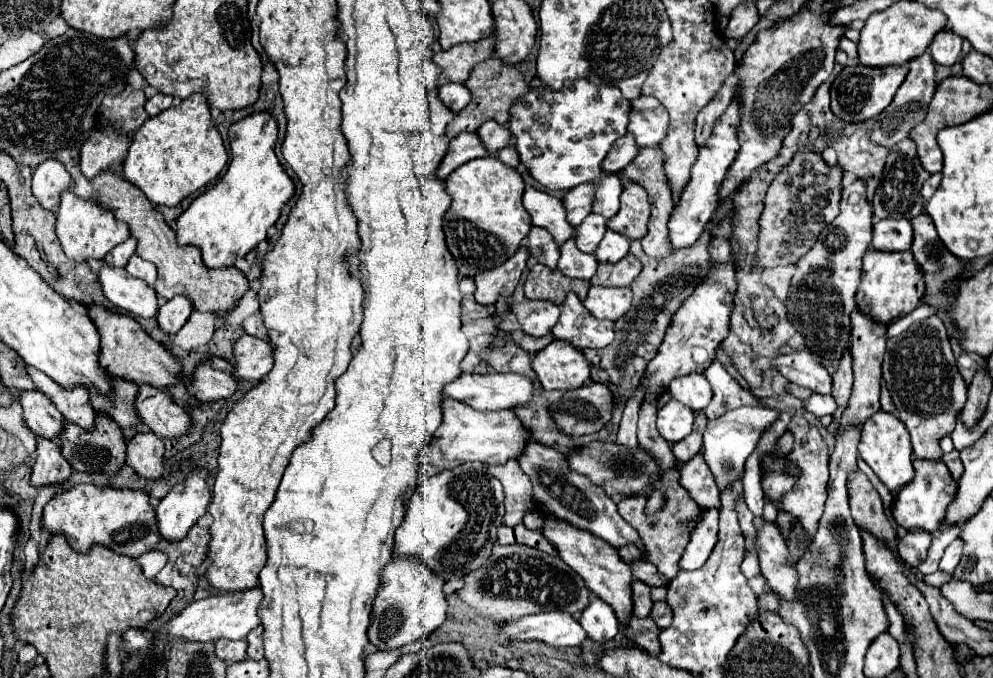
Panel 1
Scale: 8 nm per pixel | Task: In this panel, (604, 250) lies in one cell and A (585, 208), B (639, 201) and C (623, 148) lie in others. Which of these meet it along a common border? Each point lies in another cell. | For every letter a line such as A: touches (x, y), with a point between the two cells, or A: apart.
A: apart
B: touches (619, 232)
C: apart

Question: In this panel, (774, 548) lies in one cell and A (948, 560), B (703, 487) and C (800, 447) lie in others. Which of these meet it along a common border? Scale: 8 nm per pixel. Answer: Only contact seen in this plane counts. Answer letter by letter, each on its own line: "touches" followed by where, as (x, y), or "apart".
A: apart
B: apart
C: touches (785, 544)

